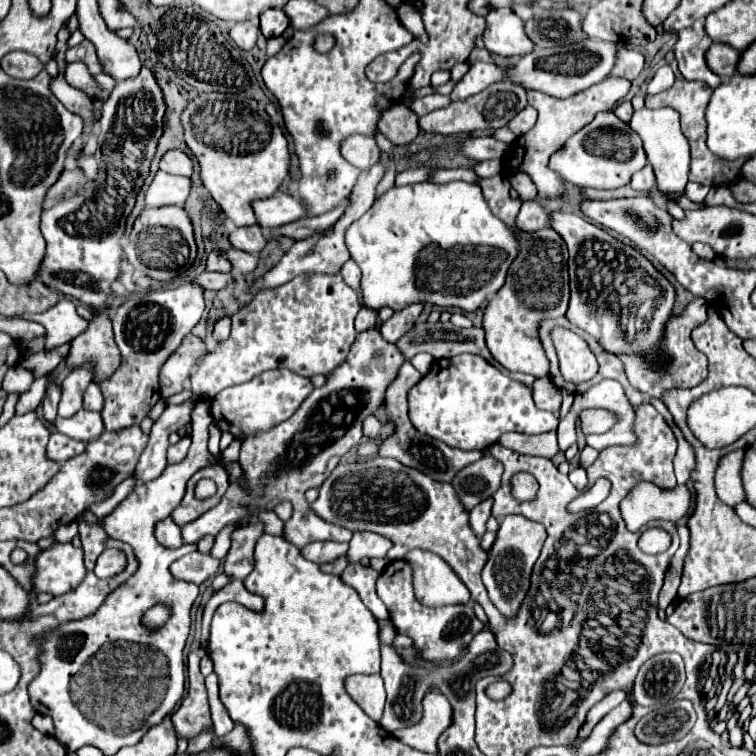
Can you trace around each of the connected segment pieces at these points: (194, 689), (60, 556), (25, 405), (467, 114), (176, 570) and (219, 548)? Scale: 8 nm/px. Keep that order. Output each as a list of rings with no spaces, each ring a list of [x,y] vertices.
[[[200,648],[188,656],[188,694],[178,706],[178,710],[172,714],[178,738],[192,738],[200,728],[212,726],[204,676],[200,674],[200,658],[204,654],[206,652]]]
[[[54,544],[52,548],[42,550],[36,558],[36,566],[36,592],[50,592],[52,596],[74,590],[86,576],[82,548],[74,548],[72,544]]]
[[[48,374],[42,376],[42,378],[36,378],[32,388],[22,394],[18,398],[18,404],[16,404],[16,414],[26,414],[26,412],[32,412],[40,402],[42,402],[42,394],[44,394],[44,386],[46,386],[46,380],[48,380]]]
[[[500,82],[500,84],[492,84],[492,88],[486,88],[484,92],[470,96],[468,100],[462,102],[450,102],[446,108],[434,110],[426,116],[420,118],[420,128],[424,132],[434,132],[434,134],[470,134],[474,130],[496,130],[506,126],[520,110],[524,110],[528,106],[526,100],[526,90],[508,82]]]
[[[194,551],[186,556],[186,562],[182,562],[182,558],[176,560],[170,566],[170,572],[180,580],[204,584],[212,574],[218,572],[218,560],[214,560],[210,555]]]
[[[226,528],[224,532],[220,532],[220,536],[216,536],[216,542],[214,542],[214,548],[212,548],[212,556],[220,556],[224,558],[228,548],[230,548],[230,532],[234,528]]]

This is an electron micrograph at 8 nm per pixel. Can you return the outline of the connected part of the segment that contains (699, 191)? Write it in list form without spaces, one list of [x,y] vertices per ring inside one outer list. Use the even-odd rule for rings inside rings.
[[[688,182],[688,186],[686,186],[686,196],[692,200],[692,202],[696,202],[696,204],[700,204],[704,198],[706,198],[706,194],[708,194],[708,186],[704,186],[704,184],[696,184],[696,182]]]

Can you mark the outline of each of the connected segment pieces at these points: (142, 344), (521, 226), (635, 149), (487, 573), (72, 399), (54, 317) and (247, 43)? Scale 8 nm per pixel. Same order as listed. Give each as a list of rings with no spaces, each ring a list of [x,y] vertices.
[[[194,280],[168,290],[132,294],[122,306],[118,306],[112,314],[112,326],[122,354],[122,364],[108,380],[104,380],[104,384],[100,384],[106,400],[102,420],[108,432],[130,428],[148,416],[150,408],[160,400],[160,364],[164,364],[164,360],[180,346],[184,336],[200,322],[204,308],[204,288]]]
[[[424,182],[402,188],[392,186],[360,220],[356,220],[356,224],[348,228],[346,246],[362,270],[362,300],[368,308],[380,310],[390,306],[392,310],[402,310],[410,304],[426,302],[438,308],[462,308],[474,312],[504,286],[508,268],[520,252],[520,232],[536,232],[548,226],[550,212],[538,202],[522,202],[516,224],[508,226],[490,212],[478,184]]]
[[[600,112],[588,126],[584,126],[568,144],[550,160],[550,168],[562,172],[570,184],[582,188],[620,188],[626,186],[634,172],[646,166],[646,152],[640,136],[622,122],[614,112]]]
[[[510,514],[502,520],[500,530],[496,534],[496,542],[490,548],[490,558],[482,570],[482,580],[492,604],[504,616],[514,616],[518,612],[530,588],[530,572],[532,572],[534,562],[540,556],[544,540],[546,540],[546,530],[540,522],[534,522],[516,514]]]
[[[78,368],[68,374],[68,378],[64,380],[64,386],[62,386],[62,400],[60,400],[60,408],[58,408],[58,414],[62,418],[74,416],[82,408],[82,396],[90,384],[90,378],[92,378],[92,374],[88,372],[88,368]]]
[[[60,300],[54,308],[50,308],[44,314],[22,314],[16,318],[34,320],[40,322],[46,328],[46,346],[44,350],[54,350],[66,342],[72,342],[78,334],[82,334],[88,328],[88,320],[78,316],[76,302],[74,300]]]
[[[238,22],[232,26],[230,30],[230,36],[232,40],[242,48],[242,50],[250,50],[254,48],[256,40],[258,40],[258,34],[260,34],[260,28],[252,22]]]

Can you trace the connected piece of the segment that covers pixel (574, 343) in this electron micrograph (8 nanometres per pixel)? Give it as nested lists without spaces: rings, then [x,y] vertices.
[[[554,328],[552,340],[560,358],[560,370],[564,378],[574,384],[592,380],[598,372],[598,362],[588,344],[574,332],[566,328]]]

